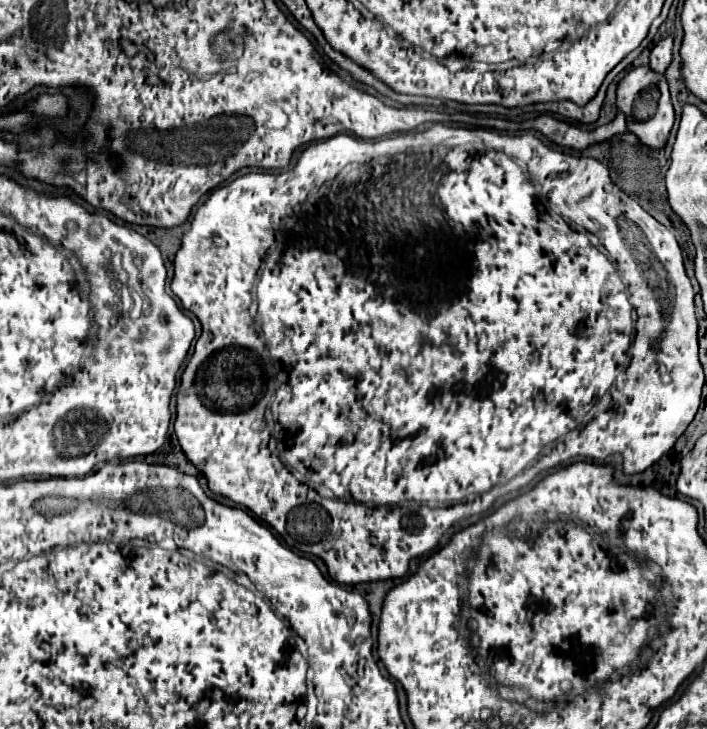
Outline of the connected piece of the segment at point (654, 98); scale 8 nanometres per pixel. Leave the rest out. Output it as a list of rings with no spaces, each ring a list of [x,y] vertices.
[[[648,66],[628,72],[616,88],[616,108],[626,114],[628,132],[632,132],[648,148],[662,150],[668,144],[668,136],[674,124],[674,108],[668,94],[668,84],[662,74],[652,72]]]

